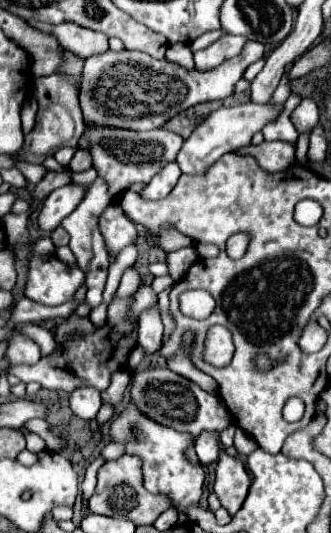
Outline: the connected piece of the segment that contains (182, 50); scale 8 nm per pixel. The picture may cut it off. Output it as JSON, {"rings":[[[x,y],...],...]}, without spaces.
{"rings":[[[172,44],[165,54],[171,62],[176,62],[180,66],[184,66],[186,70],[192,70],[192,50],[188,44]]]}

